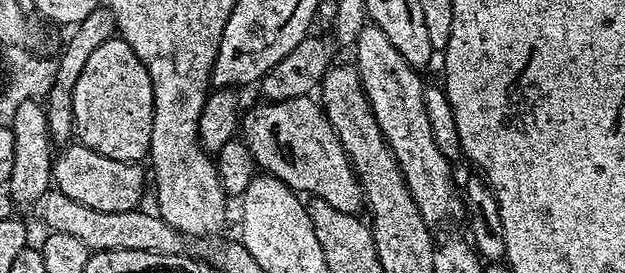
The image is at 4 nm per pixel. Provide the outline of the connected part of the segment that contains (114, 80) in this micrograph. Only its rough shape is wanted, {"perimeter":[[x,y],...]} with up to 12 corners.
{"perimeter":[[125,39],[95,49],[73,126],[115,161],[149,153],[150,74]]}

